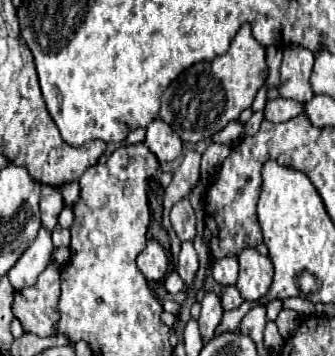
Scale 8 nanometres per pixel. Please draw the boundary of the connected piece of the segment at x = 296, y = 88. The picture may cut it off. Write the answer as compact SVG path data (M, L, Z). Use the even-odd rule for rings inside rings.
M295 44L285 48L281 62L281 86L279 86L283 98L291 98L301 104L313 98L313 90L309 86L313 60L315 54L305 48L299 48Z

